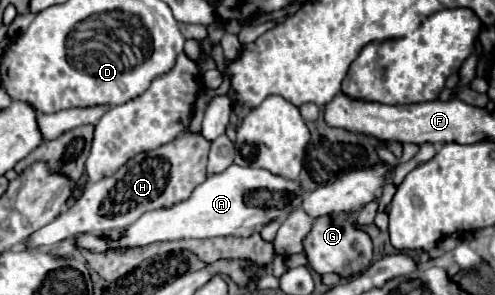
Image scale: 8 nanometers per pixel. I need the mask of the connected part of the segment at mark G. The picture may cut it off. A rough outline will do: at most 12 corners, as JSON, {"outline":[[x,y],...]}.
{"outline":[[346,215],[314,219],[308,265],[348,279],[372,261],[370,235]]}

